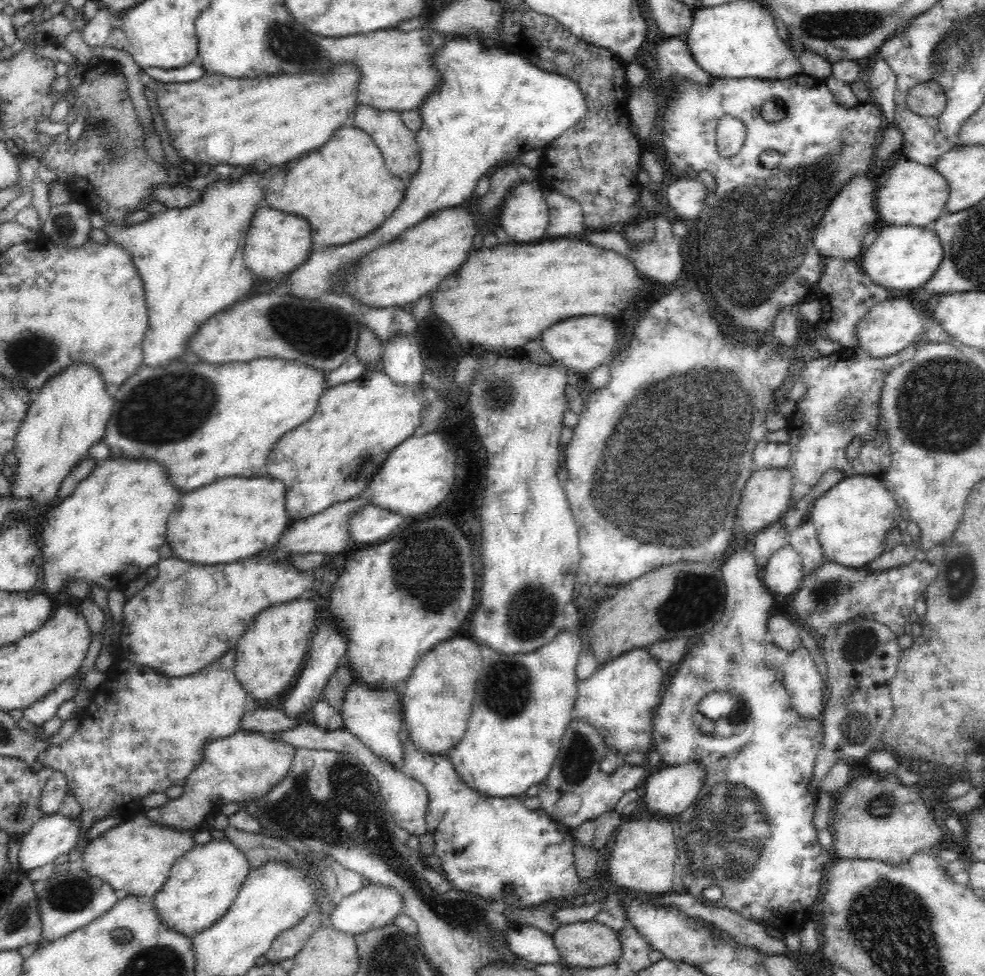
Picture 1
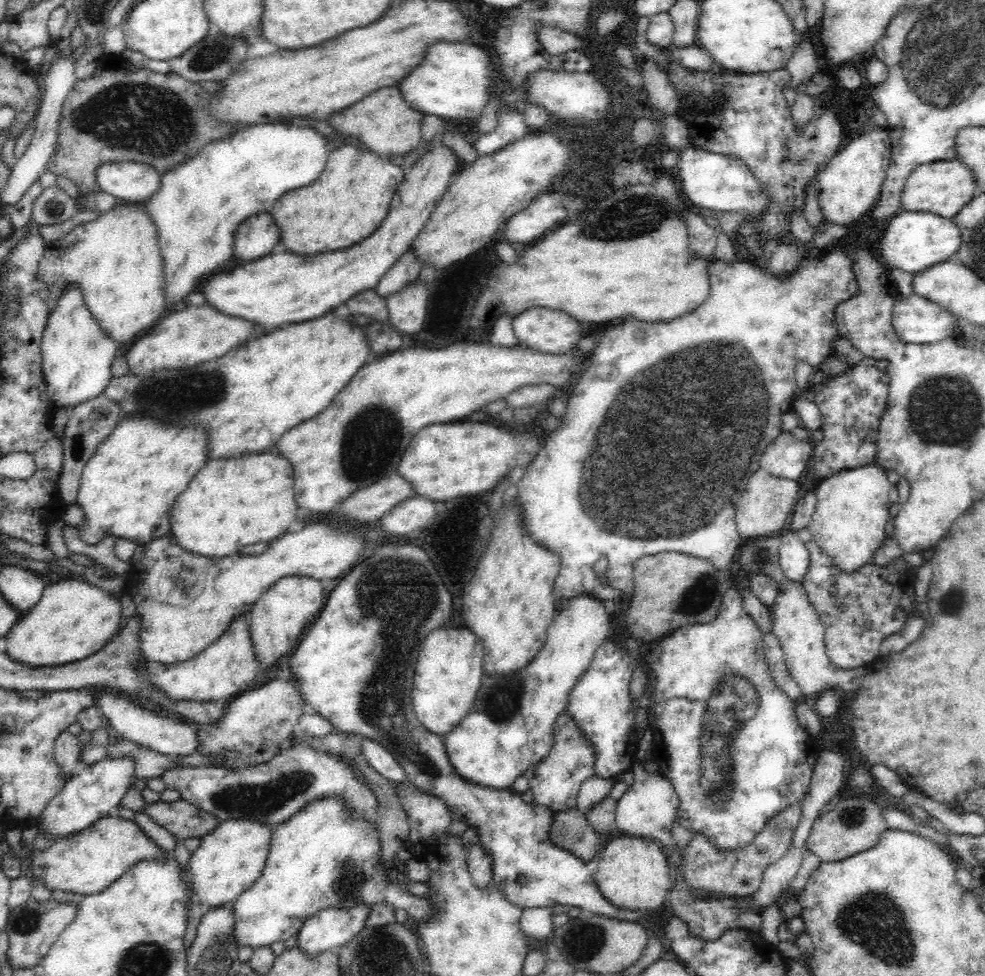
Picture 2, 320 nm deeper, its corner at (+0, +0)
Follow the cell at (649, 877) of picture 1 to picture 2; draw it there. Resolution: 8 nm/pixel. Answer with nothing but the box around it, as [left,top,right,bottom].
[592,835,673,913]

